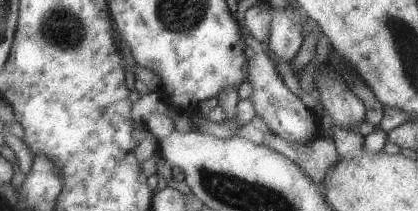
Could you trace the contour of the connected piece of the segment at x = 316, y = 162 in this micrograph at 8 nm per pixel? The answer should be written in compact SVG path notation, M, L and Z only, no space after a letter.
M269 135L269 139L262 144L293 161L319 187L325 182L327 173L341 159L333 139L321 135L307 144Z

